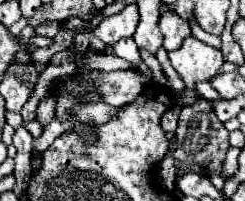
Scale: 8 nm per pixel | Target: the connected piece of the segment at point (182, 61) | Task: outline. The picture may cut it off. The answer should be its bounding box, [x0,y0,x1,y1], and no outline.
[169,36,225,88]

